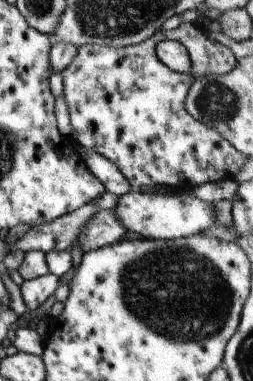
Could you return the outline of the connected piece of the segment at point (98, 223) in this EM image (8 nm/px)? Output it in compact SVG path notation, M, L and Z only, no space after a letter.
M100 210L90 221L84 223L84 229L74 241L74 246L79 246L83 252L94 251L120 241L125 235L126 229L114 210Z

